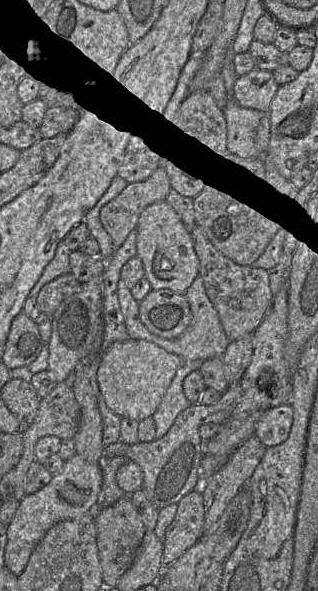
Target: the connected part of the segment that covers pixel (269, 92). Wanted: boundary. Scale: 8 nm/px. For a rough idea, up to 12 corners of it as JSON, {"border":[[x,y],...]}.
{"border":[[272,71],[238,76],[232,97],[242,107],[268,112],[278,88]]}

